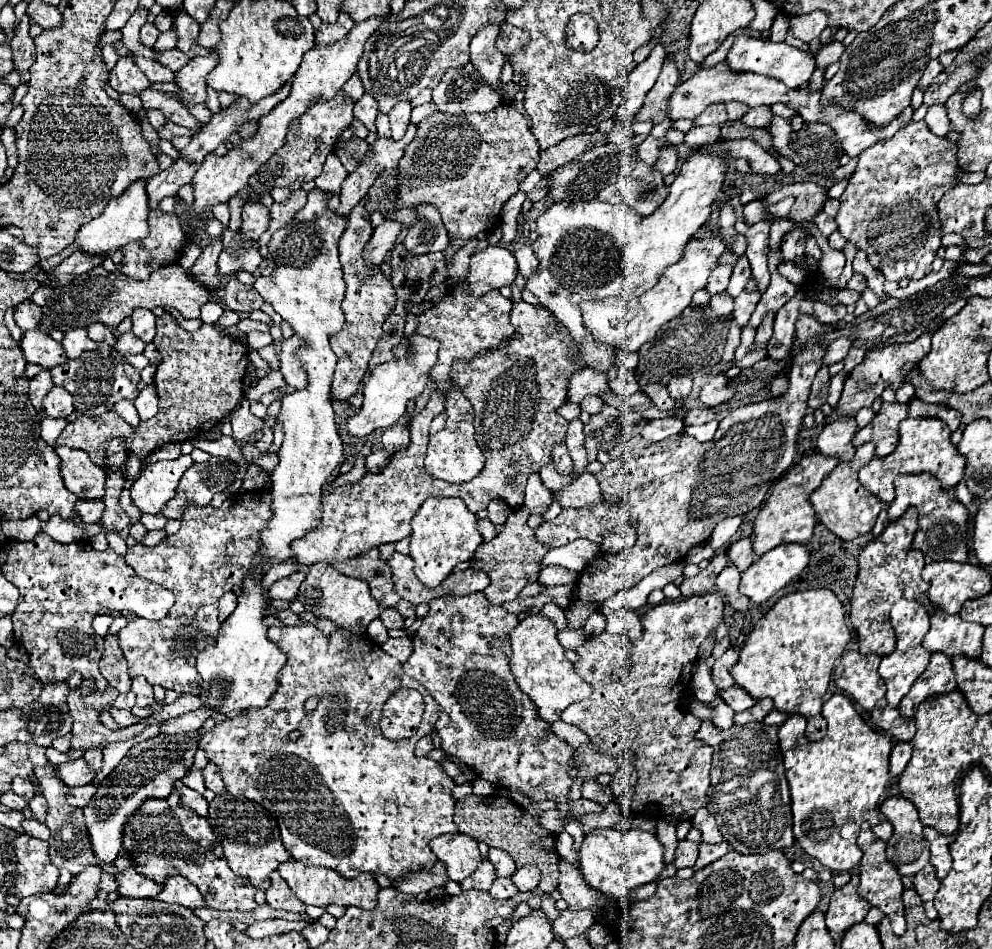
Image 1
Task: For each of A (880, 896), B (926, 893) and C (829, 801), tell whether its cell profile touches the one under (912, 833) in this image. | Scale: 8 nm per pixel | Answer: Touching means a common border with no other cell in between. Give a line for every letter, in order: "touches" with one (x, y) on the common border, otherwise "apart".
A: touches (891, 861)
B: touches (921, 869)
C: touches (887, 819)

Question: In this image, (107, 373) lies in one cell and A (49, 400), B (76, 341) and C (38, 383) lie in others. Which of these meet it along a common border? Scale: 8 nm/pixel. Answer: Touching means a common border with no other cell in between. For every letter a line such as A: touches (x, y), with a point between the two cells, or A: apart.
A: touches (69, 393)
B: touches (84, 351)
C: touches (51, 378)

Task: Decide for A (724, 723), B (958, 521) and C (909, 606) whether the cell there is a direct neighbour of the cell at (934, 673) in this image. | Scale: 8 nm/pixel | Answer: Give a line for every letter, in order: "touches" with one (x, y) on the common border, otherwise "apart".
A: apart
B: apart
C: touches (915, 681)

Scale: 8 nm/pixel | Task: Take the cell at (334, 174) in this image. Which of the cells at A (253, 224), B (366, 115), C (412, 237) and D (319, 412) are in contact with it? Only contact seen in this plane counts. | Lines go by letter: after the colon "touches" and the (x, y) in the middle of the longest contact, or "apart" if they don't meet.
A: apart
B: apart
C: apart
D: touches (324, 191)

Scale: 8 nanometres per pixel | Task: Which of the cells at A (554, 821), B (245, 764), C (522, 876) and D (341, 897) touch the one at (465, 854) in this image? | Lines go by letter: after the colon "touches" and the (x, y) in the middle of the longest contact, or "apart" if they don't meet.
A: apart
B: touches (436, 837)
C: apart
D: apart

